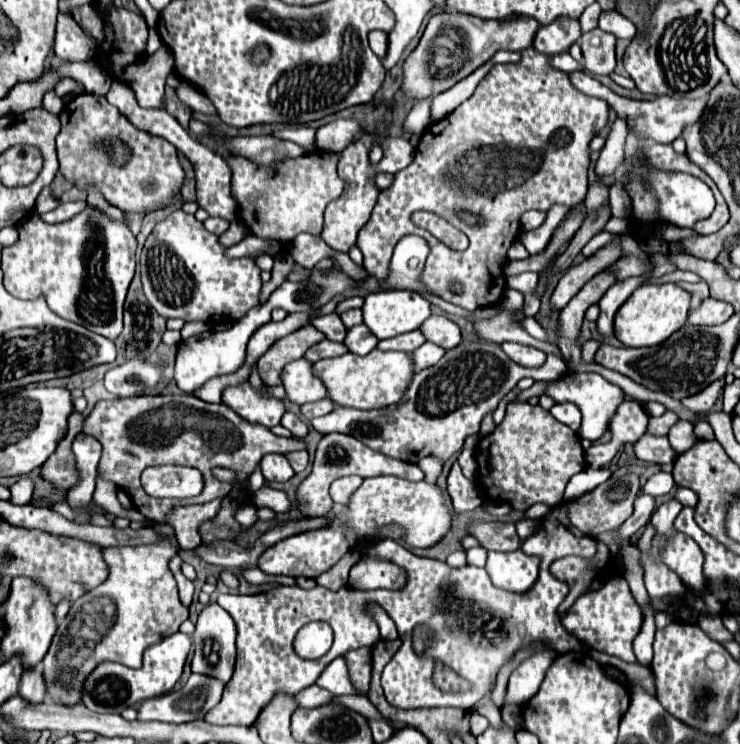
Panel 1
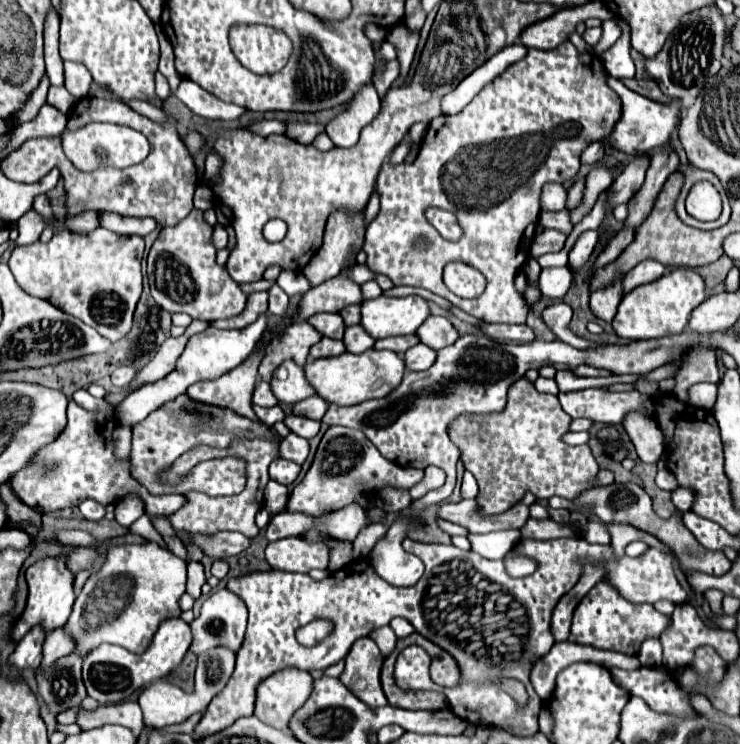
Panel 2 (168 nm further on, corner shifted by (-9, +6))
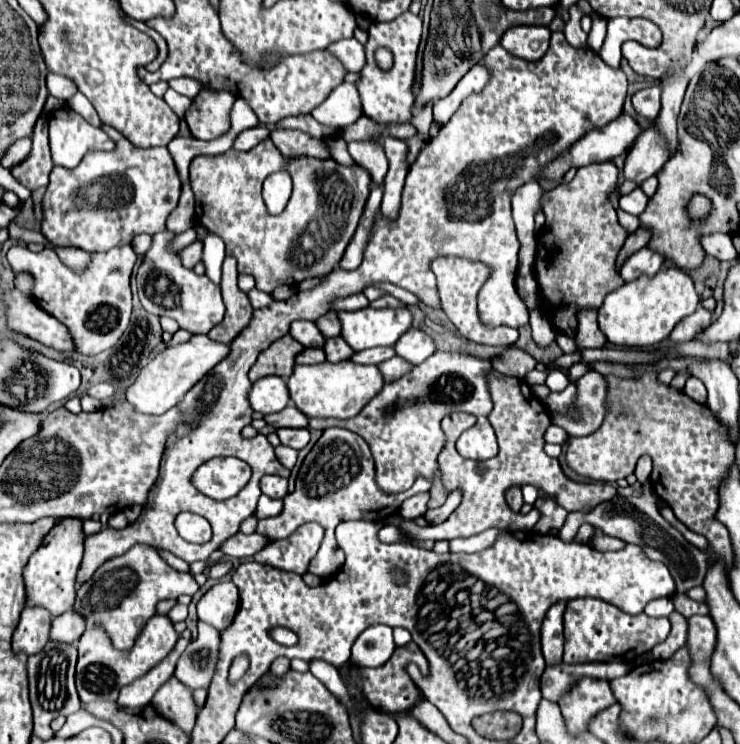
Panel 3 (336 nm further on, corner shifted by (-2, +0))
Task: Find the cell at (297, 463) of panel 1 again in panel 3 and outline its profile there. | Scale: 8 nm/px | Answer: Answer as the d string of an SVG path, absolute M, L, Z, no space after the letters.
M279 445L279 447L275 447L275 455L281 461L281 465L285 465L287 469L293 469L293 465L297 461L297 451L295 449L291 449L287 445Z

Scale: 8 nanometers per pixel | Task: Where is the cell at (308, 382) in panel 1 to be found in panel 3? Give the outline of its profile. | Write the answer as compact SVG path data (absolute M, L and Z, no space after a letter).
M277 375L265 377L257 383L253 383L253 389L249 393L249 403L251 403L253 411L259 411L261 415L277 413L277 411L285 409L289 405L289 401L291 401L291 397L289 397L287 383Z

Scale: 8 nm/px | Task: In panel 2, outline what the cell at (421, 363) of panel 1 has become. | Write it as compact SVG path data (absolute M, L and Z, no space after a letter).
M422 343L414 345L412 349L408 349L404 353L404 363L406 363L406 369L410 369L410 371L424 371L434 361L436 361L436 351L430 349L428 345L422 345Z

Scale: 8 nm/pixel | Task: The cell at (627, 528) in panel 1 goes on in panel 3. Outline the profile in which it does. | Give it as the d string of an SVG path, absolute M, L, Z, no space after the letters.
M559 601L551 605L551 609L545 615L543 627L541 627L541 647L547 665L559 663L563 657L563 613L565 613L567 601Z

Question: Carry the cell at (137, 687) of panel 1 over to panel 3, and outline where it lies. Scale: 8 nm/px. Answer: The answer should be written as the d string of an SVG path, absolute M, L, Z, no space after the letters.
M155 615L147 621L145 629L137 637L131 651L117 651L109 643L109 637L101 627L89 627L79 639L79 661L77 661L77 691L83 703L91 701L117 701L121 687L143 677L155 665L159 665L175 647L179 635L173 623L165 615Z

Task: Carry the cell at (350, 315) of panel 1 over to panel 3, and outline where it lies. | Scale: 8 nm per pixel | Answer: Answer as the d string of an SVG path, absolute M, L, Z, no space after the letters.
M329 311L321 319L317 319L317 327L321 329L321 333L325 337L337 337L341 333L341 321L339 321L335 311Z

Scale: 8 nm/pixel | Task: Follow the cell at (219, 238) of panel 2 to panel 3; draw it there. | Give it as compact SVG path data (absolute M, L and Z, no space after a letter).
M195 241L181 251L181 259L183 259L185 267L189 267L189 269L193 269L201 261L201 257L203 257L203 243L201 241Z

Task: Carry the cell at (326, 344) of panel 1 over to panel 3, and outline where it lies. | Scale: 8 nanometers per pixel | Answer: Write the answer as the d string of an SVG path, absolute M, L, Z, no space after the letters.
M303 349L297 355L297 363L303 363L303 365L315 365L315 363L323 363L323 361L325 361L323 349Z

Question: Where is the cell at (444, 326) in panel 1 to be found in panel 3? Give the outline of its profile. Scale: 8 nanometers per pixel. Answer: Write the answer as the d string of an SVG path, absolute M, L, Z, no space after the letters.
M409 329L397 343L395 343L395 351L399 357L407 359L413 365L423 363L429 355L433 355L437 351L435 341L421 329Z

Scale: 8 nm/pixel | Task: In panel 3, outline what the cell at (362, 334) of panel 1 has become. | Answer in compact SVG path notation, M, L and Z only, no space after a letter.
M333 337L333 339L327 339L325 341L325 355L327 355L327 361L329 363L339 363L339 361L345 361L345 359L351 359L351 355L355 353L347 341L343 337Z

